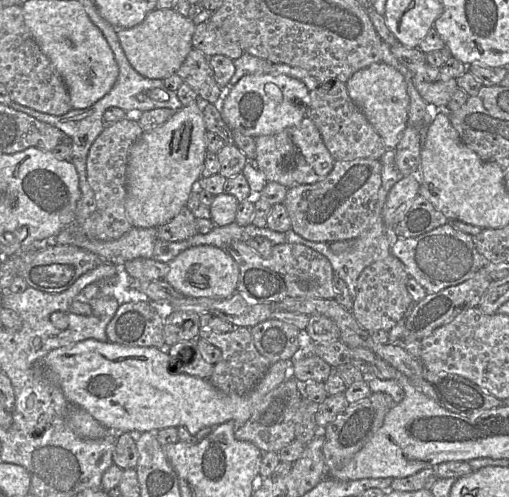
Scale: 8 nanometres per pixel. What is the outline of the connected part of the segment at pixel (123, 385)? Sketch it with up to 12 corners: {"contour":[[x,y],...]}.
{"contour":[[86,339],[40,368],[111,432],[232,421],[288,376],[245,395],[172,370],[169,348]]}

